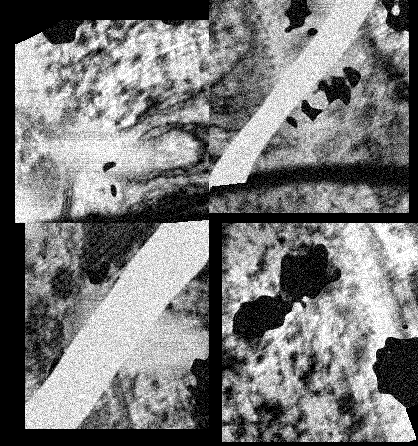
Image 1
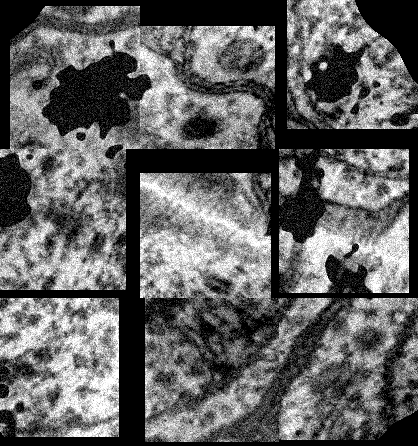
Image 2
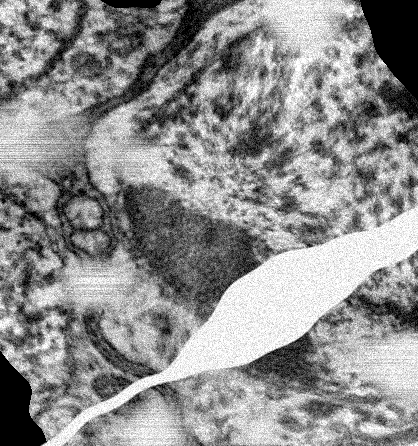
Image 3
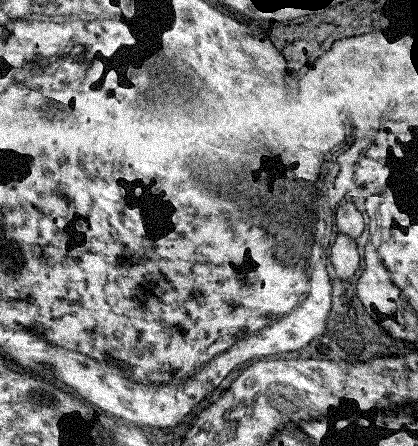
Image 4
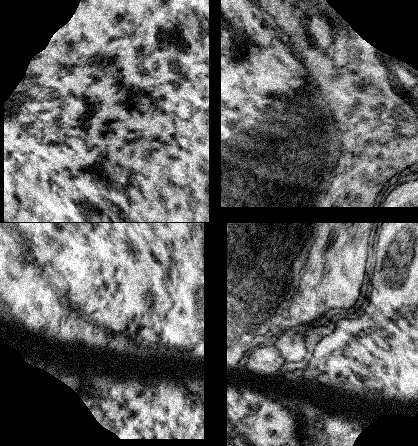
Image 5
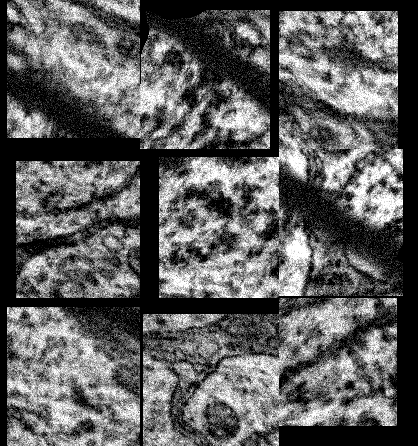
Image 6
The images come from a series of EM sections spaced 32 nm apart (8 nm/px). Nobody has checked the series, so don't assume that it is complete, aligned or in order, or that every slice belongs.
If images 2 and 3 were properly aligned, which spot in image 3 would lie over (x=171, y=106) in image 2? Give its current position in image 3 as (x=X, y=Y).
(x=196, y=380)

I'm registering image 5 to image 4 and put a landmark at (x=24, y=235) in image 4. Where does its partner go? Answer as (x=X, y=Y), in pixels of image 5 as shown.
(x=32, y=105)

